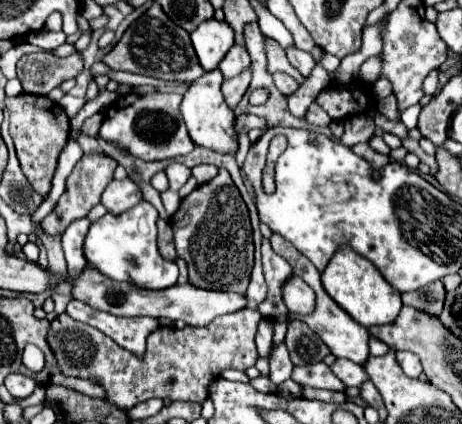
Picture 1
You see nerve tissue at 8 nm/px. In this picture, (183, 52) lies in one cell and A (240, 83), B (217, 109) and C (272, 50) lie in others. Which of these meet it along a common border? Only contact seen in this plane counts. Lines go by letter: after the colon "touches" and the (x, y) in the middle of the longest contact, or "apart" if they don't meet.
A: apart
B: touches (197, 78)
C: apart

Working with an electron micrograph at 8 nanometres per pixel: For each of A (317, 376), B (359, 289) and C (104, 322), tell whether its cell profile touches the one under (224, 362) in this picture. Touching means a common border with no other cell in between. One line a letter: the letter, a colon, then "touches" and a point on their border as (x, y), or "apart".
A: apart
B: apart
C: touches (112, 338)

